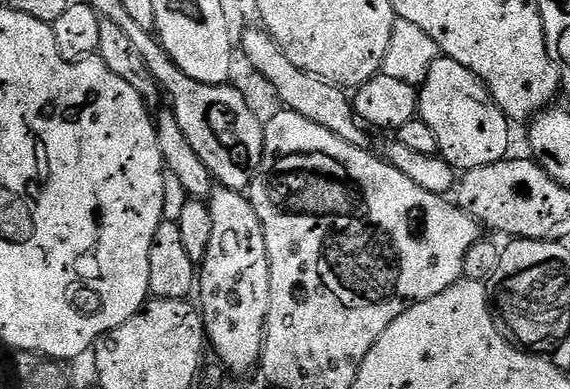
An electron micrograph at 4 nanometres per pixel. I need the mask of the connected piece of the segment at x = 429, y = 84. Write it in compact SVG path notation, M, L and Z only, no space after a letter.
M439 58L418 88L418 116L436 134L442 159L455 170L483 168L507 159L510 152L511 121L490 96L490 91L472 70L460 62Z

